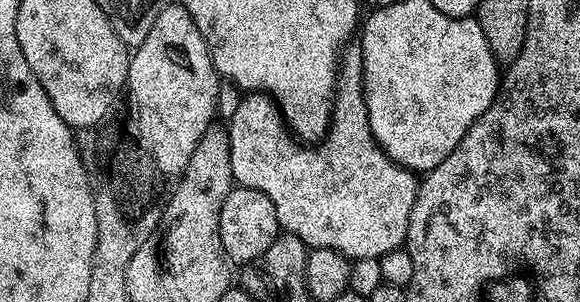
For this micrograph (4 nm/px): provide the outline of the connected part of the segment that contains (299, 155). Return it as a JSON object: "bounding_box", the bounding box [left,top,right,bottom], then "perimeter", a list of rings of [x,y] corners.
{"bounding_box":[226,44,418,260],"perimeter":[[[359,44],[349,45],[343,51],[342,61],[338,66],[338,94],[341,99],[344,97],[344,102],[335,103],[336,115],[326,139],[319,148],[301,148],[297,145],[282,125],[282,116],[276,104],[264,94],[241,97],[244,99],[237,104],[232,119],[226,122],[230,140],[230,168],[235,185],[262,192],[262,196],[266,196],[266,200],[274,204],[274,212],[278,212],[281,227],[287,233],[298,236],[298,240],[302,240],[305,246],[334,248],[353,260],[379,259],[386,252],[399,250],[405,245],[410,212],[414,208],[418,189],[417,175],[406,167],[399,166],[377,144],[372,134],[368,109],[365,106],[363,76],[362,48]]]}

